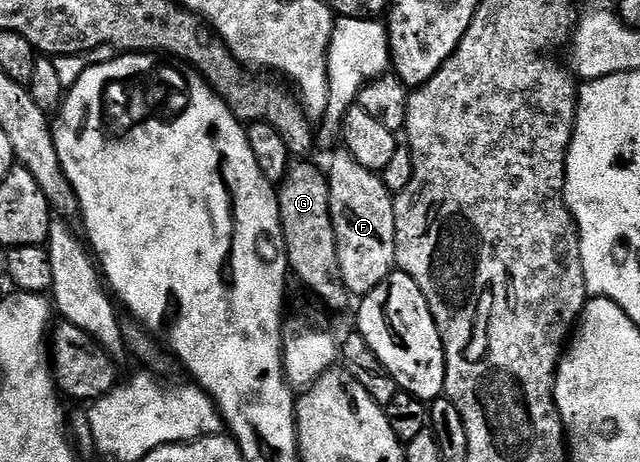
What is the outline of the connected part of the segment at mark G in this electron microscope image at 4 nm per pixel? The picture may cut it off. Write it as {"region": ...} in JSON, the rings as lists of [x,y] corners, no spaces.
{"region":[[[298,160],[277,187],[278,207],[282,221],[282,245],[290,262],[293,277],[298,277],[320,301],[334,310],[342,310],[352,301],[344,284],[336,252],[336,236],[330,215],[330,179],[325,169]]]}

